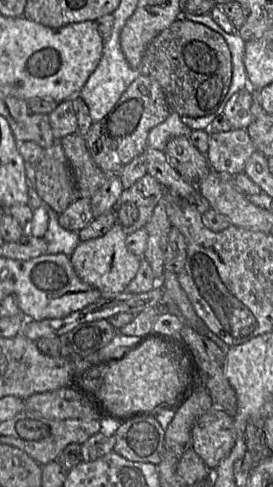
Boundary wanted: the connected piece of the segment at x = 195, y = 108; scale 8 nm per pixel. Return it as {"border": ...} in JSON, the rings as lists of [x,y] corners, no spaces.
{"border":[[[180,17],[150,42],[138,69],[159,83],[172,113],[191,118],[220,115],[231,85],[232,55],[219,33]]]}

